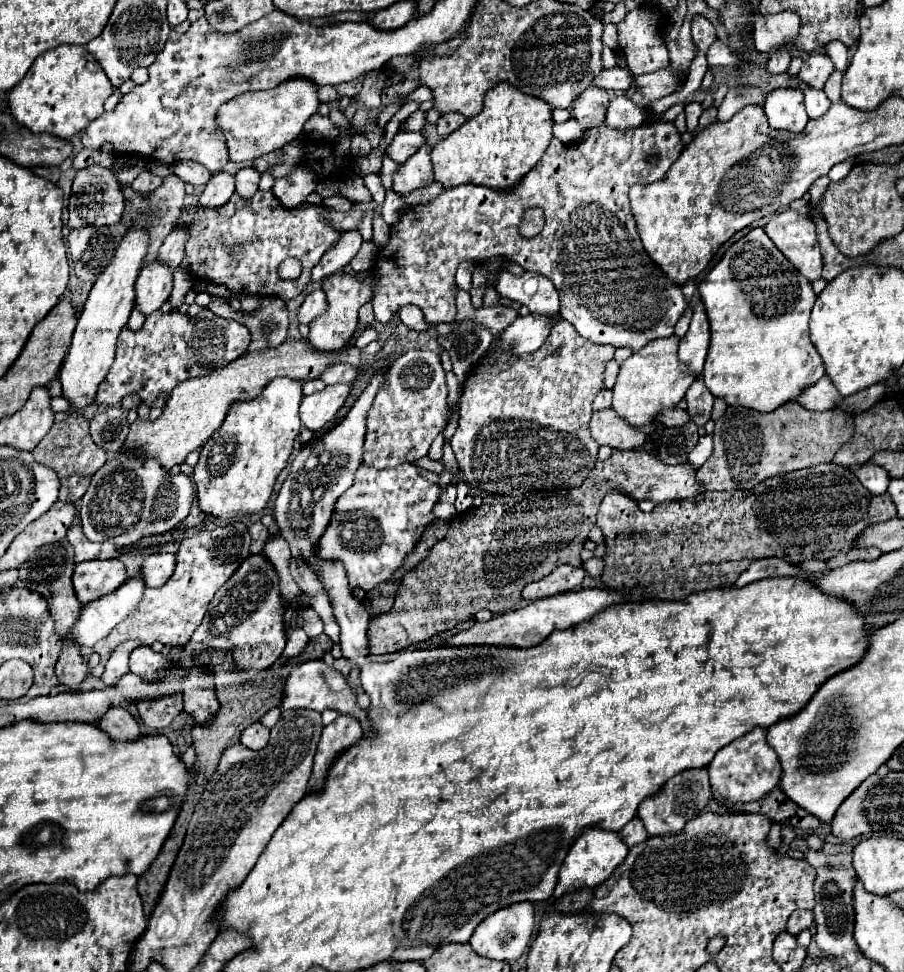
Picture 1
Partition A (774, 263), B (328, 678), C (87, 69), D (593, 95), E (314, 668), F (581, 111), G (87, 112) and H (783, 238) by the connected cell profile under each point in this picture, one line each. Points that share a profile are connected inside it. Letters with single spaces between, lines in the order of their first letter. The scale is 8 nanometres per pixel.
A
B E
C G
D F
H

